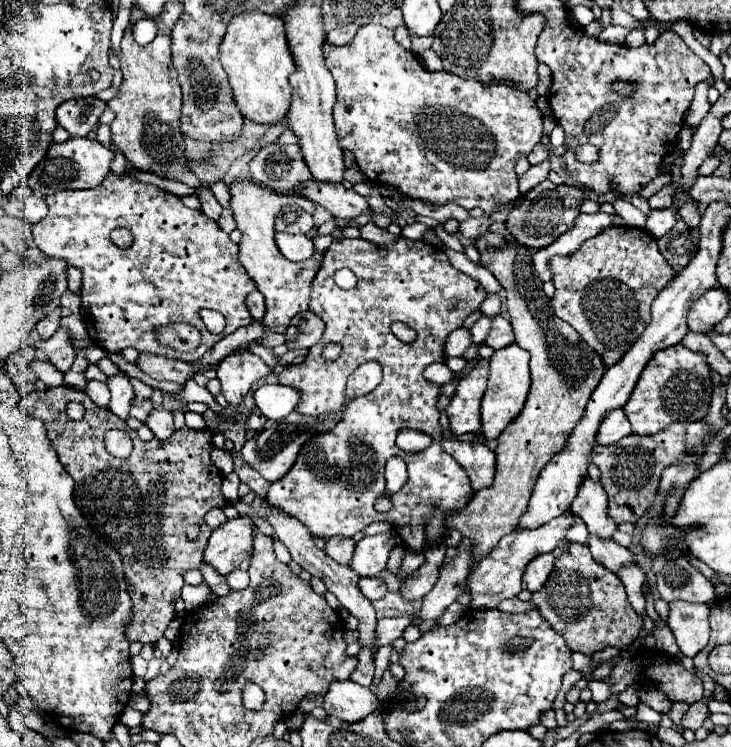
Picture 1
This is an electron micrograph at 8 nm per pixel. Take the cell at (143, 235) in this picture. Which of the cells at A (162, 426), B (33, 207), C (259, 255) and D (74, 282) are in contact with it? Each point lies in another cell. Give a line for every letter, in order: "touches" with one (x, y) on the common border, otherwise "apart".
A: apart
B: touches (47, 211)
C: touches (245, 267)
D: touches (81, 276)

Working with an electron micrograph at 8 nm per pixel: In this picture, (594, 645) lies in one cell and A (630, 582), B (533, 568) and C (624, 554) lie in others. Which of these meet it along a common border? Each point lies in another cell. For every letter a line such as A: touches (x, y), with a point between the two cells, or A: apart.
A: touches (627, 594)
B: touches (547, 577)
C: touches (598, 563)

